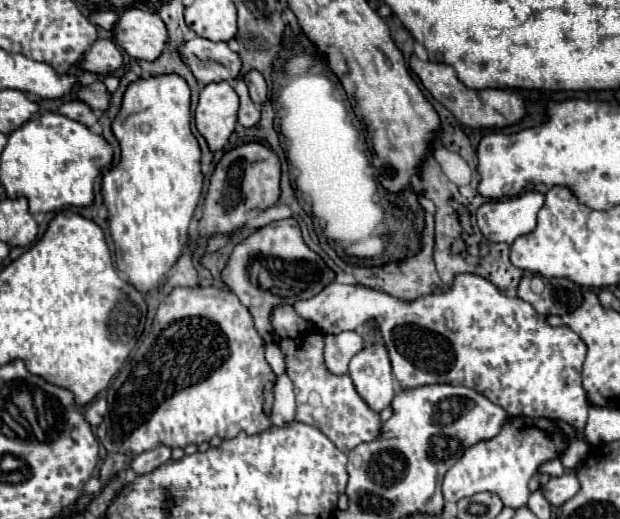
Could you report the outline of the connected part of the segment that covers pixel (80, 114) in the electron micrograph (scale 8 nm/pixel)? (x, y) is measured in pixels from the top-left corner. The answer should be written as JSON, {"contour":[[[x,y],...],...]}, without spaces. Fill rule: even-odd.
{"contour":[[[68,99],[68,101],[64,101],[60,105],[58,113],[66,115],[68,119],[74,119],[78,123],[84,123],[86,127],[92,127],[98,121],[96,113],[84,101],[80,101],[80,99]]]}

